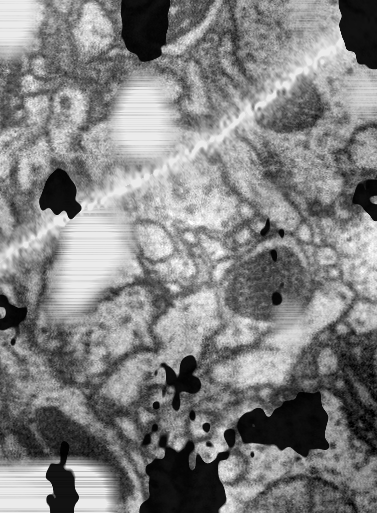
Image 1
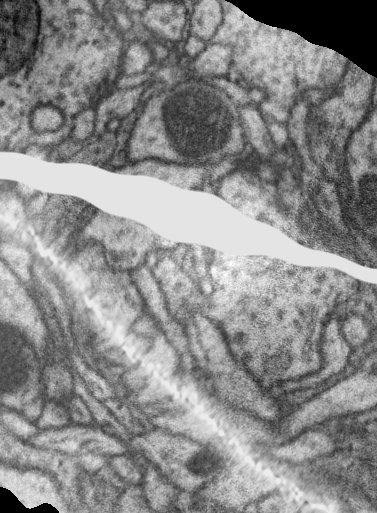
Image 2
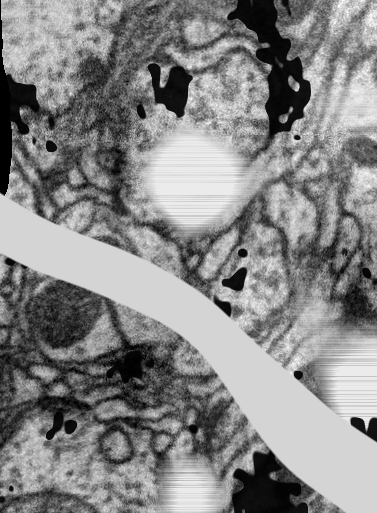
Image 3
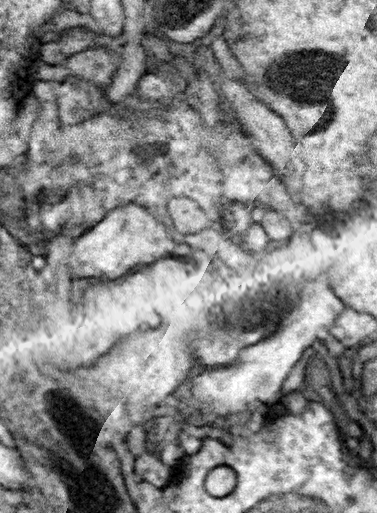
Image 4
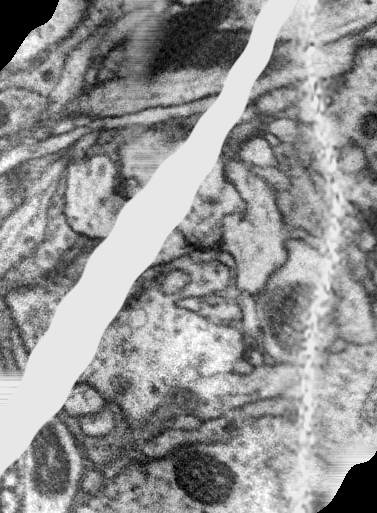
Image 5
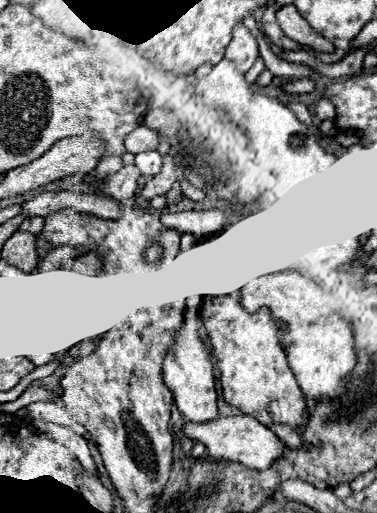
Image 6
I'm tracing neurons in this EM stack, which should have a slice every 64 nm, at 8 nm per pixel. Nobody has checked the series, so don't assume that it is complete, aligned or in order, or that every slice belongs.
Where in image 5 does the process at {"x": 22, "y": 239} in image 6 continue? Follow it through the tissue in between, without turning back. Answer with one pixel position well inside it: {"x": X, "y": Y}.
{"x": 78, "y": 398}

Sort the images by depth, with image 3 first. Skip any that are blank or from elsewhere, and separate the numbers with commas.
3, 2, 5, 1, 4, 6

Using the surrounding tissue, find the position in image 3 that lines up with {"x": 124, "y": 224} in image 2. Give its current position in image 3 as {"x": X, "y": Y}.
{"x": 149, "y": 337}

